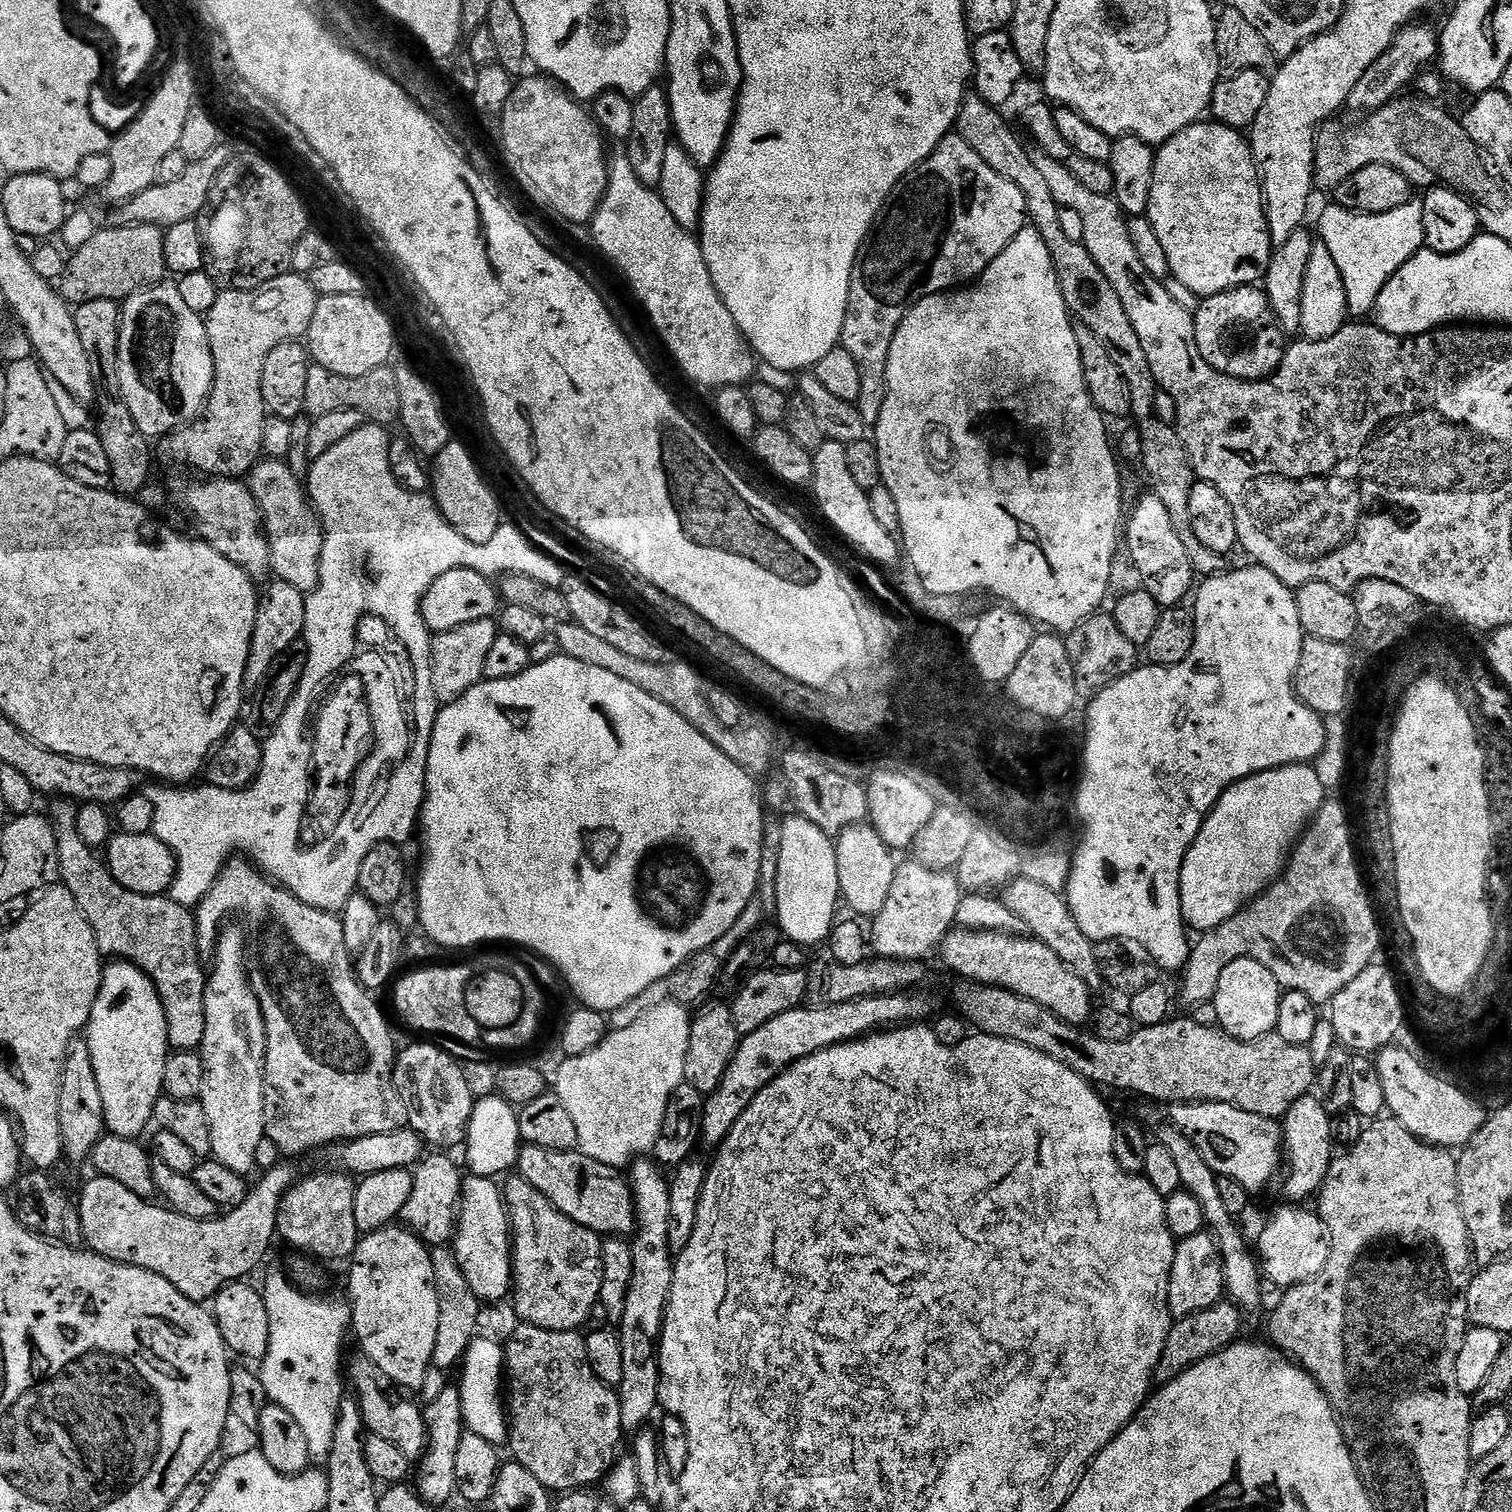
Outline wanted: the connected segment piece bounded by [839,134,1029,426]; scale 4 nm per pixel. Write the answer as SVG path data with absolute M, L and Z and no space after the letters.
M955 134L944 136L935 152L897 182L856 255L839 342L858 365L862 394L855 406L869 426L882 414L890 342L908 309L923 296L975 281L1028 223L1022 190L990 170Z

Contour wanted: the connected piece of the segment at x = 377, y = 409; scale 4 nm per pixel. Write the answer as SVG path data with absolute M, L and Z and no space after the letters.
M313 363L310 375L306 378L306 402L304 412L315 418L322 414L334 414L334 410L358 410L365 421L381 426L396 424L400 419L402 398L398 394L398 378L396 368L385 366L378 370L370 370L370 374L362 374L358 378L350 378L342 374L334 374L322 365Z

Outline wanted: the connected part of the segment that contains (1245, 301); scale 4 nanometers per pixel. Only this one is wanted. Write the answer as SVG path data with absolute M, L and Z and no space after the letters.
M1263 287L1231 288L1203 297L1194 315L1198 350L1214 370L1239 380L1264 380L1280 369L1286 337L1274 318L1274 310Z

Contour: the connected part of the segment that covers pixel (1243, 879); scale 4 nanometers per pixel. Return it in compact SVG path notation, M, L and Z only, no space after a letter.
M1287 764L1284 768L1271 768L1268 772L1256 772L1244 780L1225 788L1220 801L1204 819L1198 838L1190 846L1180 871L1180 905L1184 923L1189 929L1203 934L1214 926L1222 926L1234 914L1238 914L1274 881L1279 880L1302 833L1312 823L1326 799L1322 778L1315 767L1308 764Z

